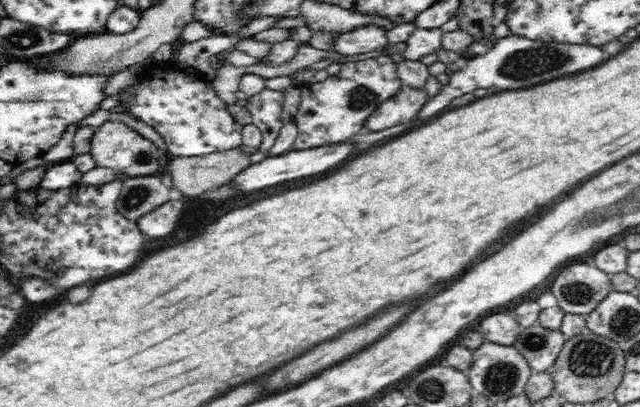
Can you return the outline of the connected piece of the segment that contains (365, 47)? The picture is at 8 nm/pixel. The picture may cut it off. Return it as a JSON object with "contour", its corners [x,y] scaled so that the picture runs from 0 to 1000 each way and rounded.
{"contour":[[[588,61],[556,69],[522,96],[523,123],[544,138],[597,123],[609,108],[603,86],[603,71]]]}

